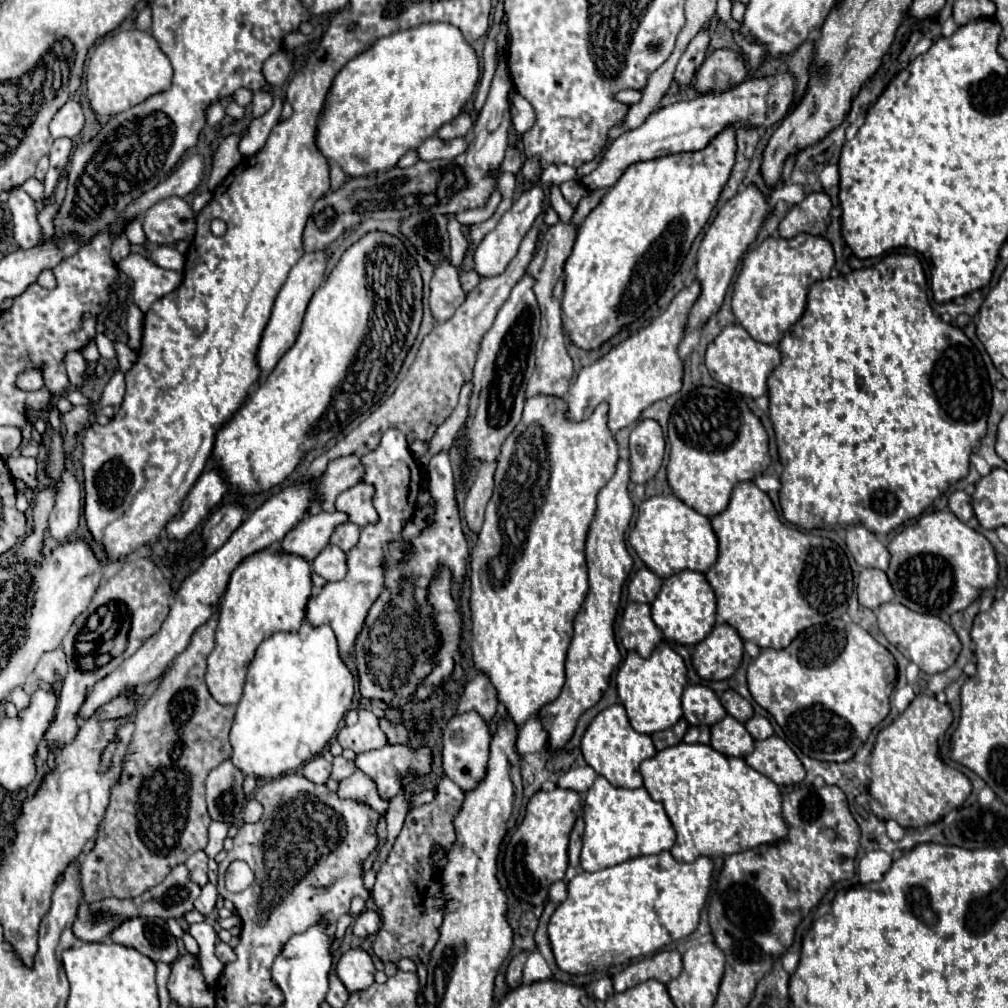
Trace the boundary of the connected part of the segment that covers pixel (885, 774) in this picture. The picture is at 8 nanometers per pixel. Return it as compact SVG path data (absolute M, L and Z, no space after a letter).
M919 694L893 724L877 734L869 764L869 804L879 820L895 820L903 828L919 828L941 820L949 810L959 808L967 800L971 794L969 778L957 768L947 766L937 754L939 740L951 722L953 712L947 704Z

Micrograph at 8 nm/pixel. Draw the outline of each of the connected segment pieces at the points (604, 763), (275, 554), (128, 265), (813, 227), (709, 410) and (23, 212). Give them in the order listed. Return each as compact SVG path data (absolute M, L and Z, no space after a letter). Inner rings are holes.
M613 704L599 712L581 740L581 752L587 764L601 776L605 776L617 788L641 788L643 778L639 772L639 764L657 754L653 740L649 734L639 734L631 728L629 718L625 714L623 704Z
M281 548L259 550L235 568L221 602L215 648L209 654L205 674L207 688L219 704L237 704L243 692L247 668L263 640L275 632L299 630L311 588L309 562L303 556L287 554Z
M129 254L117 266L133 280L133 300L141 312L147 312L155 300L173 292L183 280L181 272L165 270L139 254Z
M811 192L803 202L795 204L779 224L783 238L793 238L801 232L825 236L829 226L831 200L825 192Z
M701 386L701 388L695 388L693 392L681 396L671 410L667 436L669 436L669 444L671 444L667 480L679 500L683 500L687 506L691 506L693 510L697 510L699 514L703 514L707 518L717 516L727 508L731 490L737 482L753 480L757 476L757 472L761 472L769 466L769 460L765 456L765 452L769 452L767 432L765 432L761 420L749 410L743 396L733 390Z
M11 190L11 214L13 214L13 236L19 248L31 248L41 240L41 226L37 222L35 200L23 190Z

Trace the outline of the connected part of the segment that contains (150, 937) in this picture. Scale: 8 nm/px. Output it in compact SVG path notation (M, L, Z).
M161 918L127 920L117 930L113 930L111 940L115 944L135 948L137 952L149 956L153 962L173 964L179 956L177 938L171 936L167 922Z

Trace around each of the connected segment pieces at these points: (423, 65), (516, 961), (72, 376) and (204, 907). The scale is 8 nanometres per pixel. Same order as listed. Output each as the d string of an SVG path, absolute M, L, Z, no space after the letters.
M421 24L379 38L367 52L353 58L333 80L317 124L317 148L331 162L337 162L349 176L367 176L371 172L393 168L399 158L419 148L443 124L453 120L471 98L479 80L479 62L475 50L463 40L451 24Z
M519 952L519 954L511 960L511 964L509 964L509 968L507 968L507 982L509 982L509 988L515 988L515 986L521 984L523 968L525 968L527 958L529 958L529 952Z
M73 350L73 352L67 352L65 358L63 358L63 364L67 368L67 374L69 374L69 380L73 386L79 386L83 382L83 376L85 376L85 358L81 356L81 352Z
M207 882L207 884L201 888L199 898L195 900L195 910L207 916L207 914L211 914L211 910L215 908L215 902L217 902L217 888L215 888L215 884Z

